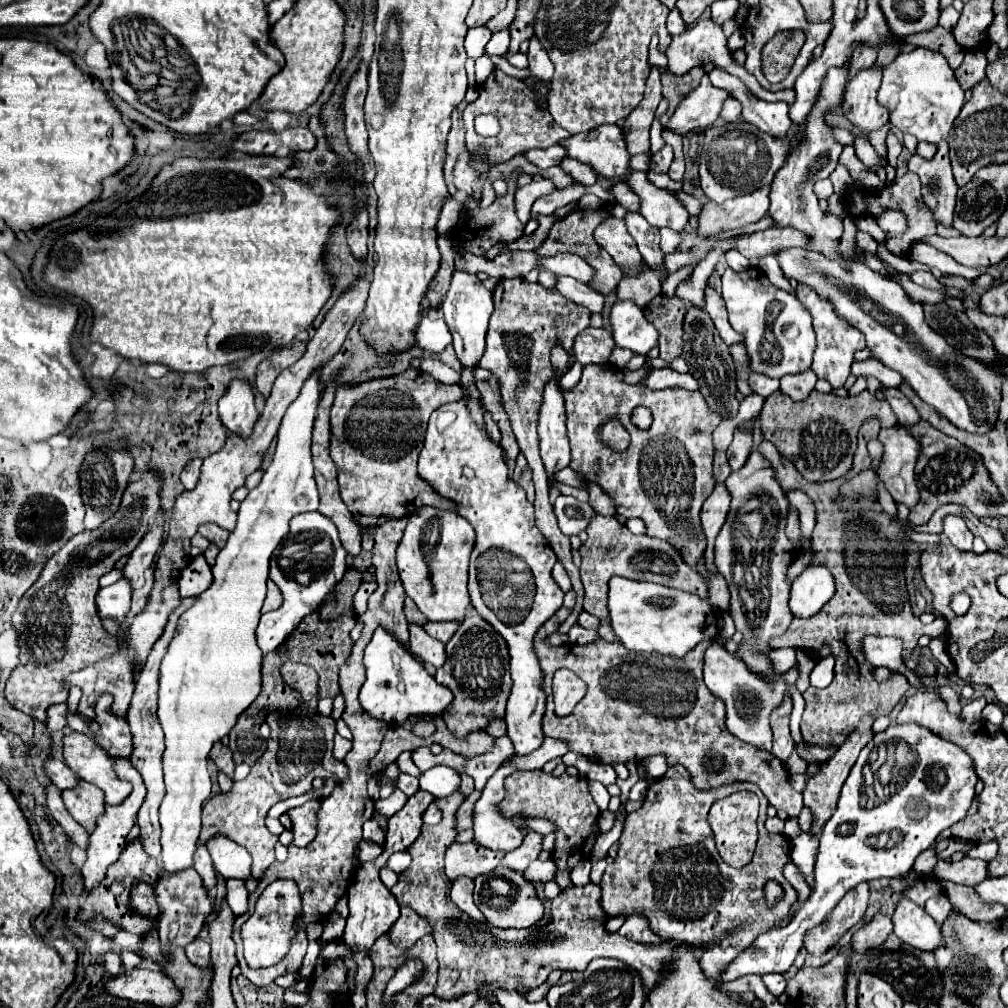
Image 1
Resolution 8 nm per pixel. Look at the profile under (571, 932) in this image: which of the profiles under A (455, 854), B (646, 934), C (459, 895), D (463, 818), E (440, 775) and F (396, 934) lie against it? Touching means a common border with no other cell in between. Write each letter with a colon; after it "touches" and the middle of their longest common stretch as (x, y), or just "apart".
A: touches (444, 862)
B: touches (636, 940)
C: touches (455, 903)
D: touches (455, 818)
E: touches (446, 795)
F: touches (421, 915)

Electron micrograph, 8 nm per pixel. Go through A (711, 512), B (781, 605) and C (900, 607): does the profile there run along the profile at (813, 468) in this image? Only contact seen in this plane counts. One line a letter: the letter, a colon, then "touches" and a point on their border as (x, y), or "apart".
A: apart
B: touches (760, 426)
C: touches (797, 469)

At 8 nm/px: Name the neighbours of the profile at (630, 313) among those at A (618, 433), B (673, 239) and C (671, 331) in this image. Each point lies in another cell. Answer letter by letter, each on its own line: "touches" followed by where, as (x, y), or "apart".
A: apart
B: apart
C: touches (653, 325)

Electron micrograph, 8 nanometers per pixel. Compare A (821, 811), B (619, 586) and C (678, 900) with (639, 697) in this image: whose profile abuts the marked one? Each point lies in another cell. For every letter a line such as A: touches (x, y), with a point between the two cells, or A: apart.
A: touches (803, 800)
B: touches (658, 653)
C: touches (722, 785)

